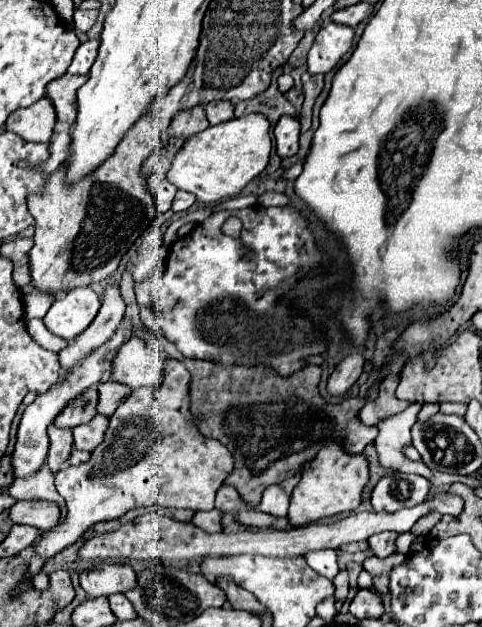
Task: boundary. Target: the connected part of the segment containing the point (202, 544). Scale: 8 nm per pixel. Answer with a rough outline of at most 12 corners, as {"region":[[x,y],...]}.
{"region":[[442,493],[396,513],[352,513],[292,531],[206,533],[162,513],[94,535],[80,561],[300,557],[380,531],[410,531]]}

